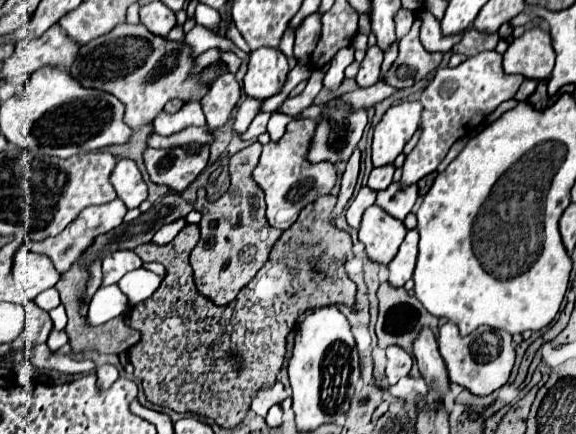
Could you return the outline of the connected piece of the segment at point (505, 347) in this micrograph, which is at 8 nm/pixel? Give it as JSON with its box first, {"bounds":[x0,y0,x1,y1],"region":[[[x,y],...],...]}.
{"bounds":[438,321,516,395],"region":[[[448,321],[440,327],[438,345],[440,345],[442,359],[446,363],[446,369],[448,369],[450,383],[458,383],[460,387],[468,389],[472,395],[490,395],[508,383],[508,377],[510,377],[510,371],[516,359],[512,335],[508,331],[478,327],[470,335],[462,337],[458,331],[458,325]]]}

